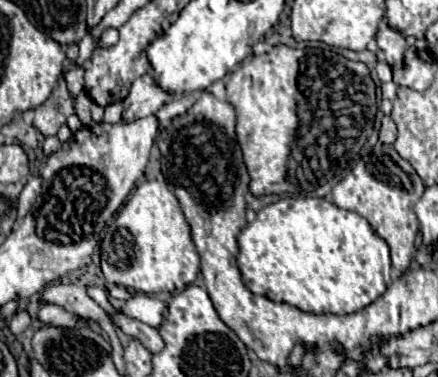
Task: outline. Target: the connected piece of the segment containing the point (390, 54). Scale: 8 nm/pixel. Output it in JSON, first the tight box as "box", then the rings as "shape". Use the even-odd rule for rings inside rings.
{"box":[376,22,406,68],"shape":[[[382,22],[376,34],[376,42],[378,46],[376,57],[378,60],[390,64],[392,68],[402,64],[404,50],[406,50],[406,40],[398,30],[394,30],[392,26]]]}

